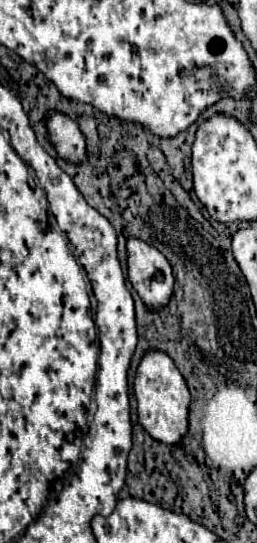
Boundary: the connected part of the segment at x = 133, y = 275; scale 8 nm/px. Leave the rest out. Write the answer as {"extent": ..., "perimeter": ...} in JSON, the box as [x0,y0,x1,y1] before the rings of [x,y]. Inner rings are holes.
{"extent":[125,237,175,309],"perimeter":[[[129,237],[125,251],[129,281],[145,305],[153,309],[167,305],[173,295],[175,279],[165,255],[139,237]]]}

